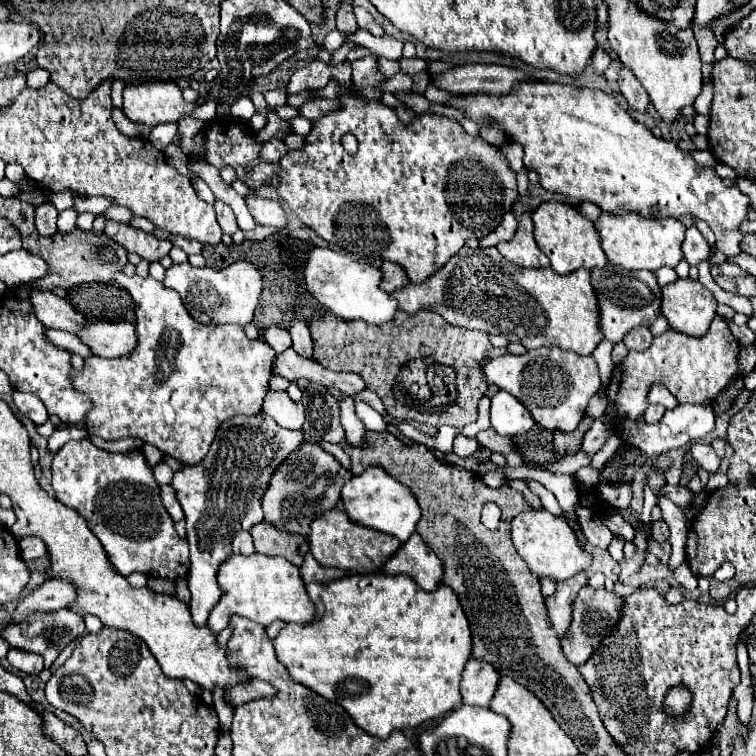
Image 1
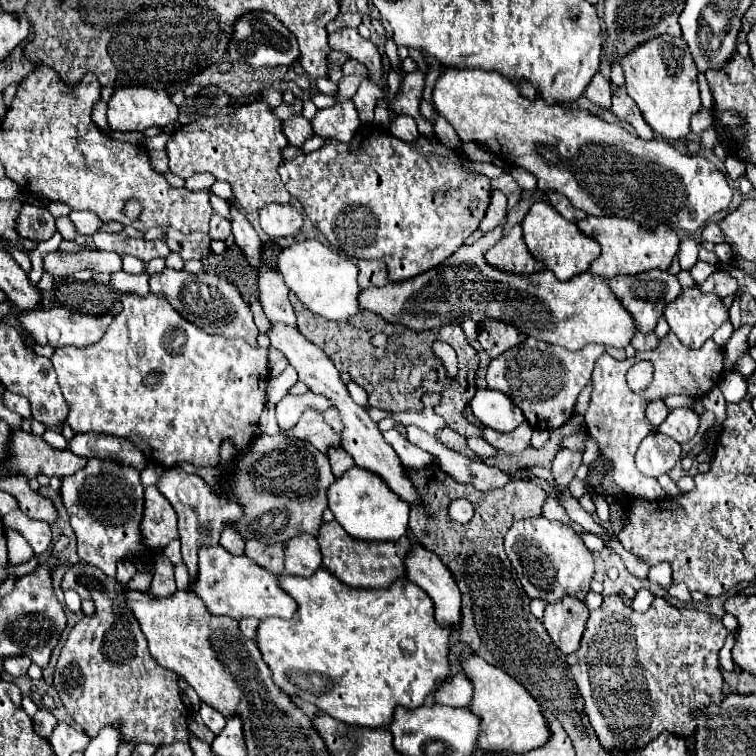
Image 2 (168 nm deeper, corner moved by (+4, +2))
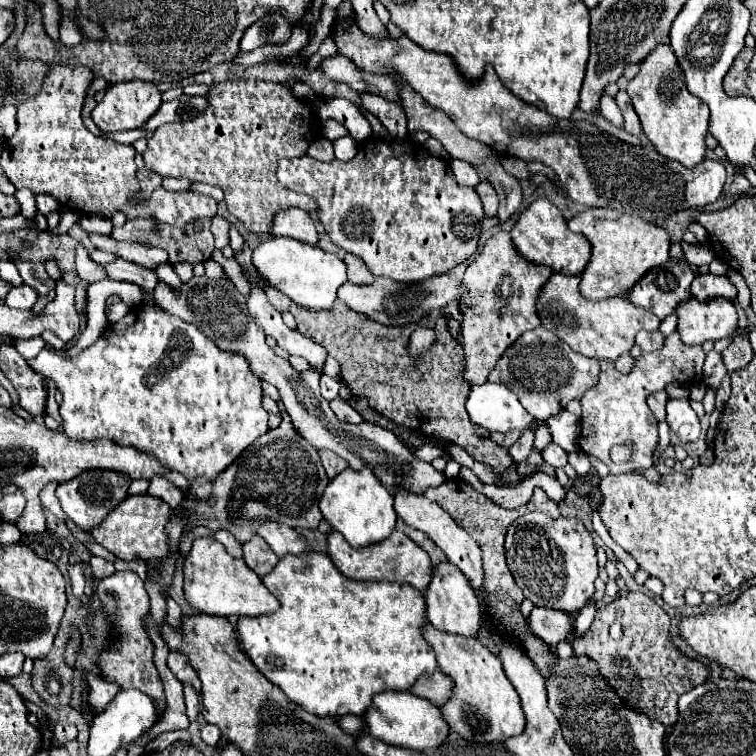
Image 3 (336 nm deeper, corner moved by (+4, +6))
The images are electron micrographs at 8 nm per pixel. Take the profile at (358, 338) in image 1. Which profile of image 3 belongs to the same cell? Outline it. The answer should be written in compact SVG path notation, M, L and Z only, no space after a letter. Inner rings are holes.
M269 287L265 295L275 309L289 309L289 313L293 313L297 321L297 329L315 343L323 345L327 353L337 359L337 363L341 365L341 381L349 387L353 395L367 395L369 405L377 413L391 419L395 425L403 425L411 431L415 431L411 427L413 423L419 433L423 433L425 427L425 437L435 435L449 443L461 445L471 457L489 465L495 475L505 475L509 467L515 465L513 457L505 447L499 447L491 439L483 439L473 433L471 421L465 411L465 401L471 385L463 379L461 371L463 351L461 347L457 347L451 333L447 331L447 321L439 309L431 311L425 321L417 323L433 327L437 339L431 345L431 351L415 363L407 355L409 335L401 333L399 327L383 327L377 321L371 321L369 317L351 311L341 301L335 301L333 309L327 311L309 311L293 303L283 293L277 293L277 289L273 287Z

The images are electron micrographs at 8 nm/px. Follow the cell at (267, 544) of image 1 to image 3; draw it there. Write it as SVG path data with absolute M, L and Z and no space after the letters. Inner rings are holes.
M253 537L243 545L243 559L249 569L253 569L259 577L267 575L279 557L269 549L269 545L261 537Z

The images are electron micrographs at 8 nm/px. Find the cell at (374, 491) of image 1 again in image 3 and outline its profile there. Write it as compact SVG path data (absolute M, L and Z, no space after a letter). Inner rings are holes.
M347 467L339 475L335 475L329 481L319 501L319 509L321 509L323 519L331 523L331 529L339 531L345 537L345 541L355 549L383 541L385 537L391 535L397 523L397 513L393 509L393 497L381 485L379 477L371 469L355 471Z

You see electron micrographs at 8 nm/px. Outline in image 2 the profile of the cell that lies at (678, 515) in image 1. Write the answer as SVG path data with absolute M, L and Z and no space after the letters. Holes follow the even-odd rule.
M663 561L663 563L657 563L655 567L651 567L649 581L667 589L671 585L671 565L667 561Z

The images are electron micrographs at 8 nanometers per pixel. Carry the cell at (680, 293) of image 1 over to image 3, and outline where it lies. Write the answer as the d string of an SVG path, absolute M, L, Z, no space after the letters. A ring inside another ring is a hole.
M721 297L711 301L689 301L677 307L677 331L685 345L701 345L705 341L719 341L737 331L737 309L731 301Z

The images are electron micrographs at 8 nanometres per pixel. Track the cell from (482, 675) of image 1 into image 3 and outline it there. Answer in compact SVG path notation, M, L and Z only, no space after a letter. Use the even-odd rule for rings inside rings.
M435 669L431 675L425 675L425 677L419 677L413 687L409 689L409 693L421 697L421 699L427 699L431 701L433 705L441 707L449 695L451 695L451 689L453 689L453 683L449 681L449 677L445 677L439 669Z

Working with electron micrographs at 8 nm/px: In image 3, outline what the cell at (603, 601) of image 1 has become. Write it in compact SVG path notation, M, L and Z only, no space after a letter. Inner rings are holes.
M535 607L525 621L529 621L531 633L535 633L535 637L539 637L549 647L555 647L573 629L569 615L557 609Z

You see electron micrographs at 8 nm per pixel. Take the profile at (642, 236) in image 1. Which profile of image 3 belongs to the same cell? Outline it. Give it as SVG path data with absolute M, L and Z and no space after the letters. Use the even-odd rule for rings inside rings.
M593 207L581 211L569 221L569 229L581 233L591 243L591 259L581 273L581 295L591 301L599 301L605 297L625 295L633 285L657 265L669 261L669 233L655 223L649 223L637 215L617 213L615 209Z

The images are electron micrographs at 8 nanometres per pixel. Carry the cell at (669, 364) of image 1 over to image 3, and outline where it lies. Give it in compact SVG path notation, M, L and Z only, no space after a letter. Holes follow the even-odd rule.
M671 333L665 339L665 347L655 353L643 353L641 359L637 359L633 371L629 375L623 375L615 369L611 361L601 361L601 377L599 383L585 391L581 397L581 435L579 435L579 449L587 455L597 457L603 461L611 473L625 473L631 469L649 469L653 465L653 453L659 443L659 433L653 413L645 403L647 395L653 391L665 389L667 383L679 381L685 385L701 383L703 381L703 361L705 353L701 345L687 347L681 339L679 333ZM631 443L633 453L631 459L615 465L611 461L611 447Z

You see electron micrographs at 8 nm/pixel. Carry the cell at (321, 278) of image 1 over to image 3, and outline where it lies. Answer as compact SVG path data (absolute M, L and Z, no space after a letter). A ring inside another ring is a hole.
M269 237L253 249L253 265L263 279L297 305L305 309L331 309L337 299L337 289L345 283L345 263L335 255L327 253L321 247L313 247L289 237Z

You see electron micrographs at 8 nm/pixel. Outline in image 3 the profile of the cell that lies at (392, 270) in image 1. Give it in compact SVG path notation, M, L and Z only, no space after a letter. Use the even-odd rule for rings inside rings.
M347 253L343 261L345 261L345 265L347 265L347 279L349 279L349 281L359 283L359 285L365 285L365 283L369 283L369 281L375 279L375 277L369 273L369 269L365 267L365 263L363 263L359 257L355 257L353 253Z

